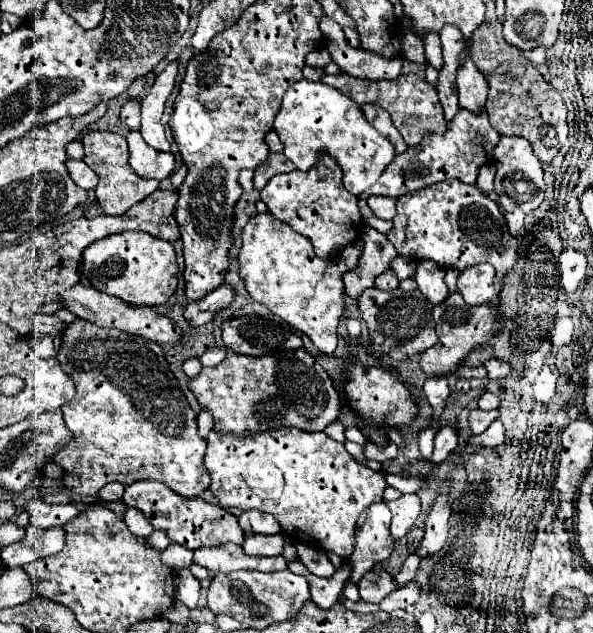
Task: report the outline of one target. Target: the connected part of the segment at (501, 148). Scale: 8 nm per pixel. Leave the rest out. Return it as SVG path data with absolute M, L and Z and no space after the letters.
M500 135L500 141L494 147L492 155L494 155L494 165L496 165L494 187L500 197L498 205L504 211L522 209L524 213L532 213L544 199L544 171L542 171L540 161L532 153L532 145L524 137Z

